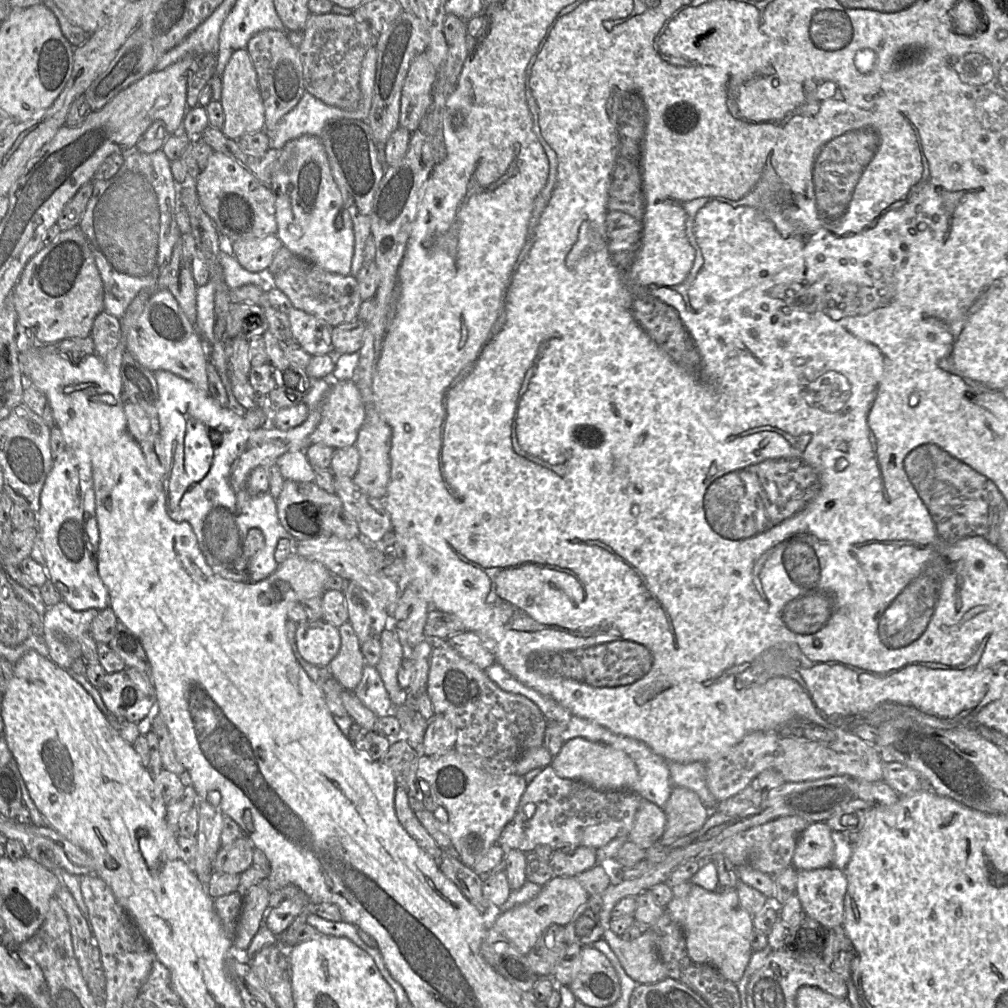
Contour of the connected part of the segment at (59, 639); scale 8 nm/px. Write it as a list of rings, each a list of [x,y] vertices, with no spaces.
[[[9,578],[9,582],[16,595],[23,602],[34,608],[41,617],[43,637],[49,650],[48,657],[61,668],[69,668],[71,662],[75,658],[81,657],[80,636],[85,632],[91,632],[92,621],[98,614],[99,610],[91,608],[76,611],[73,610],[64,600],[61,600],[53,606],[46,606],[43,600],[36,599],[28,589],[24,588],[16,581]]]

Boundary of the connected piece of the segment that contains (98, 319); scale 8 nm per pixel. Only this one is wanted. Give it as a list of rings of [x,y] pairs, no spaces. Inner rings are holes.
[[[102,311],[94,319],[90,336],[94,342],[95,354],[106,356],[121,341],[120,320]]]

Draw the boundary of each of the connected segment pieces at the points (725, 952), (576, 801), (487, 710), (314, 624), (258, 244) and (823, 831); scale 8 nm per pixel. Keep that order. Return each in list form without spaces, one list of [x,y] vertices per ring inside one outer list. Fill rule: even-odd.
[[[693,885],[685,898],[673,898],[665,912],[683,930],[686,949],[695,963],[716,968],[726,979],[738,983],[751,959],[751,935],[754,931],[753,916],[740,904],[737,889],[721,893]]]
[[[549,765],[527,785],[514,818],[503,829],[496,844],[507,852],[511,849],[533,852],[538,845],[548,845],[553,850],[590,847],[600,849],[618,836],[629,835],[642,798],[633,790],[599,790],[591,785],[559,777]]]
[[[447,639],[436,641],[432,651],[426,692],[434,713],[446,716],[456,727],[454,749],[490,774],[515,774],[515,765],[520,756],[531,748],[543,746],[547,720],[540,709],[525,696],[502,690],[484,670],[452,648]]]
[[[322,619],[298,623],[296,645],[304,660],[327,667],[340,649],[339,628]]]
[[[276,235],[232,243],[234,257],[244,269],[253,273],[268,269],[282,246],[283,243]]]
[[[825,822],[811,823],[800,836],[792,865],[798,870],[815,870],[832,866],[834,842],[832,830]]]

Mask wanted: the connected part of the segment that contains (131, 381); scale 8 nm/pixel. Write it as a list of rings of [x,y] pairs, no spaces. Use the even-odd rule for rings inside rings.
[[[125,351],[121,363],[122,390],[130,403],[142,407],[148,416],[158,414],[159,394],[154,372]]]

